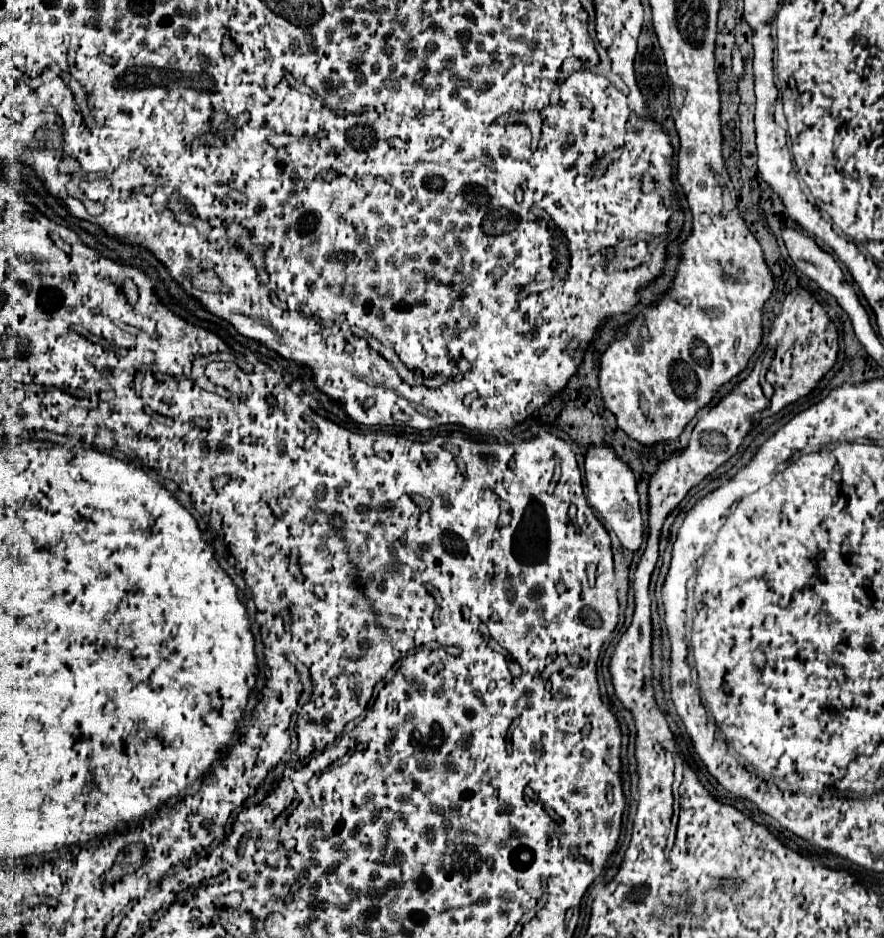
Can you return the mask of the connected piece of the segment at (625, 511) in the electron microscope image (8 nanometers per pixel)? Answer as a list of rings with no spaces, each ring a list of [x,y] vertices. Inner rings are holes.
[[[593,447],[585,457],[585,479],[587,479],[587,501],[605,519],[609,529],[617,535],[621,545],[629,551],[639,551],[643,543],[643,519],[639,511],[639,495],[631,469],[617,457],[609,447]]]

